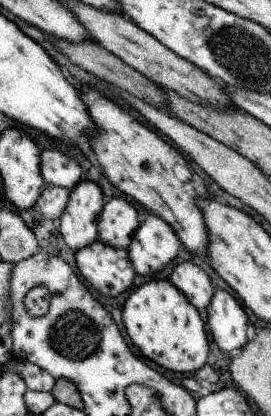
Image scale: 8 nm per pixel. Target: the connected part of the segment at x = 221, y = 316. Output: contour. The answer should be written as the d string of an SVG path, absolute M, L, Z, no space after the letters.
M215 290L207 309L209 334L223 352L233 353L247 344L247 314L229 292Z

